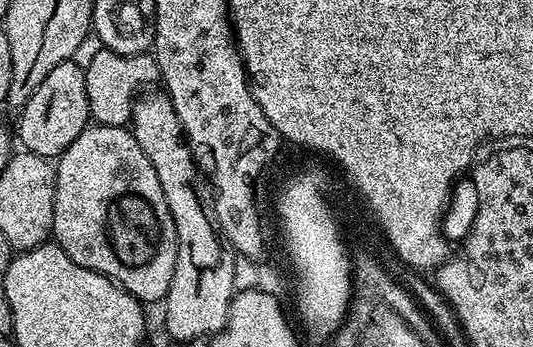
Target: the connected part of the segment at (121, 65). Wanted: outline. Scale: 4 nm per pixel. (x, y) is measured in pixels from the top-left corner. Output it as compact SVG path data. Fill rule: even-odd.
M104 47L92 58L92 63L88 63L84 68L90 115L99 125L125 126L134 114L134 103L140 94L157 86L160 81L158 61L150 51L136 55L120 55Z

